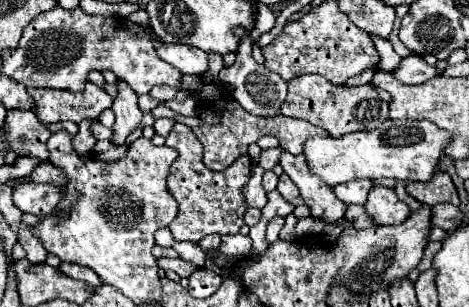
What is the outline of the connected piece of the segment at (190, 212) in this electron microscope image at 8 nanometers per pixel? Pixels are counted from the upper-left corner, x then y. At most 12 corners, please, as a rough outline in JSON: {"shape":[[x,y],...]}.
{"shape":[[181,123],[167,187],[179,203],[177,241],[239,233],[249,155],[225,171],[203,163],[201,141]]}

